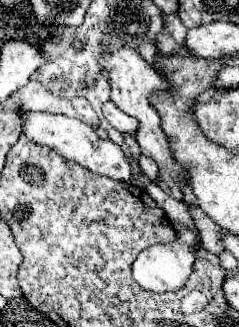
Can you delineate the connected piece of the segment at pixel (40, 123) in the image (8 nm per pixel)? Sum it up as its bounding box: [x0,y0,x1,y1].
[22,110,130,182]

